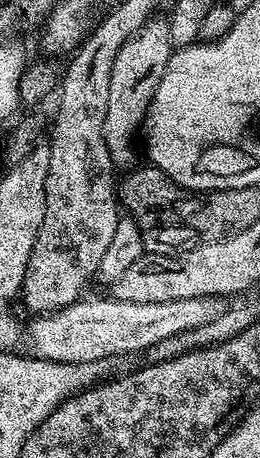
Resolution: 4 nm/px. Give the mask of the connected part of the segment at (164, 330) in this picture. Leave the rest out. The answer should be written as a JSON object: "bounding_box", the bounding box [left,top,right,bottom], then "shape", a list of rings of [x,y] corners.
{"bounding_box":[34,296,224,364],"shape":[[[216,296],[180,298],[172,302],[86,299],[79,298],[67,308],[35,319],[38,320],[34,324],[35,357],[55,360],[58,364],[79,364],[119,358],[129,352],[142,354],[156,342],[180,334],[180,330],[192,330],[192,326],[204,326],[214,318],[220,318],[224,311],[223,301]]]}

